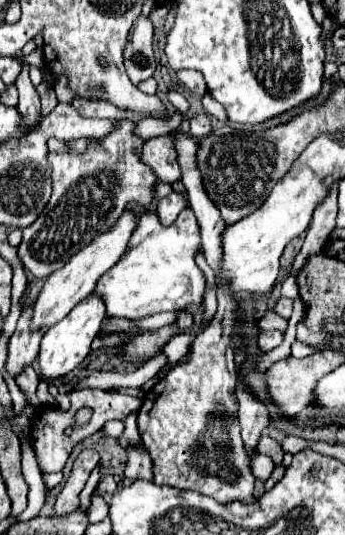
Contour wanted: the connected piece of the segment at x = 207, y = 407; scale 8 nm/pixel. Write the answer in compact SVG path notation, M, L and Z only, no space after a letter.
M227 284L217 286L217 314L213 322L201 332L185 356L185 362L177 364L165 378L161 378L151 392L145 394L141 410L137 412L139 434L145 448L153 460L153 482L171 484L177 488L197 490L211 496L217 502L227 500L253 500L255 476L251 472L251 462L241 438L239 418L237 418L237 398L235 398L235 362L231 348L231 334L235 326L235 300L233 290Z

